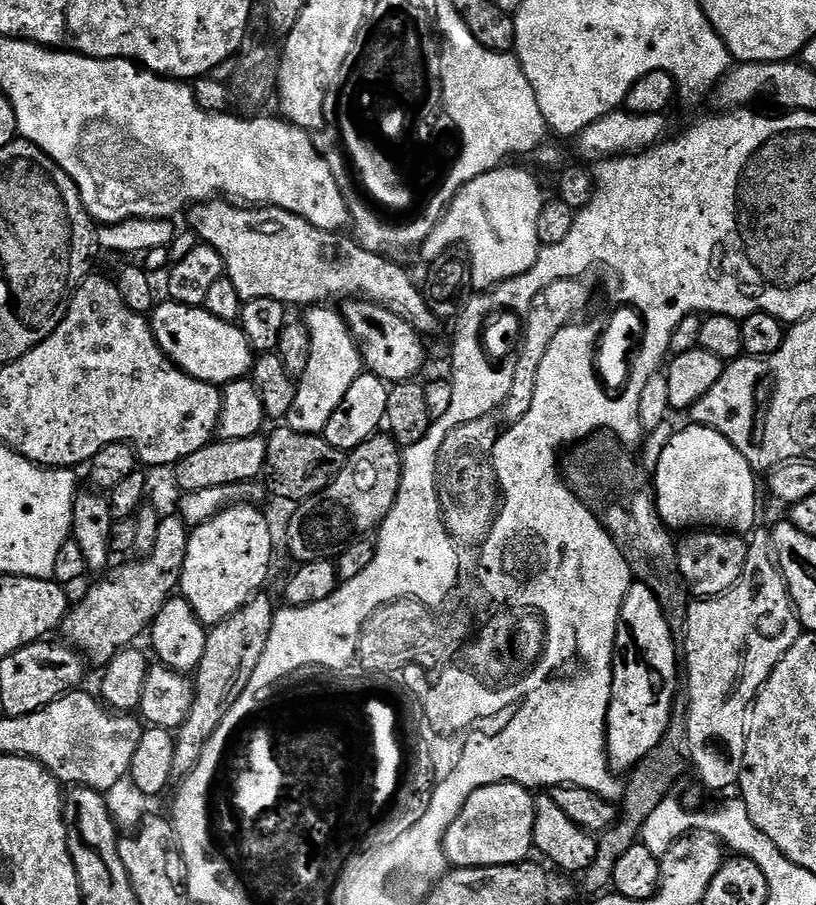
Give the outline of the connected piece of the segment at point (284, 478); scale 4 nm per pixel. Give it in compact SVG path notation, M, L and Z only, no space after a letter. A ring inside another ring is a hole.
M287 426L276 428L267 433L268 449L266 462L262 473L262 480L268 483L268 488L280 500L299 502L326 490L334 478L344 469L346 463L345 453L330 446L323 435L315 432L299 432Z

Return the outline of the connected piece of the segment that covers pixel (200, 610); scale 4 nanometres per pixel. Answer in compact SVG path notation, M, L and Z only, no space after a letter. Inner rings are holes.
M243 504L226 508L205 524L191 529L188 537L178 592L205 626L229 620L268 580L272 568L272 532L267 518L258 509L248 507Z

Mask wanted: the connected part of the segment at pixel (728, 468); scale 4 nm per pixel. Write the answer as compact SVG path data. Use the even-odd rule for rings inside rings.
M687 426L681 432L676 432L668 440L668 445L660 452L656 460L656 488L654 484L654 503L658 513L658 519L668 527L669 530L676 528L688 528L684 530L723 530L729 534L748 534L748 531L756 524L756 476L752 465L742 458L742 454L721 432L715 432L713 428L702 428L699 426Z

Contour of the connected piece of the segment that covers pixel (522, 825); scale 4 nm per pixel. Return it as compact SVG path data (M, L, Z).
M495 784L474 790L444 828L442 843L447 863L458 868L481 868L527 861L528 851L534 848L533 815L531 793L521 784Z

